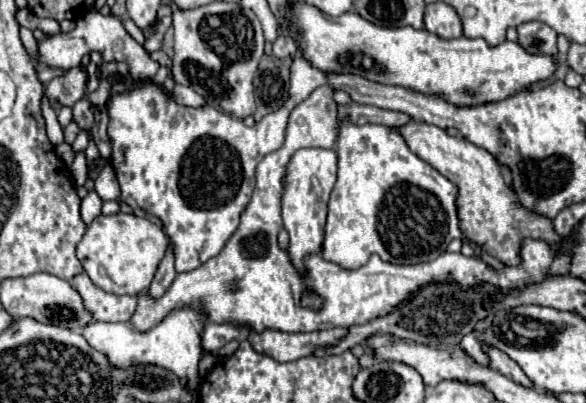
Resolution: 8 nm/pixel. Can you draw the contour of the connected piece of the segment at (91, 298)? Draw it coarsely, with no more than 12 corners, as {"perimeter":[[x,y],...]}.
{"perimeter":[[84,272],[70,284],[94,320],[128,322],[136,296],[104,292]]}

